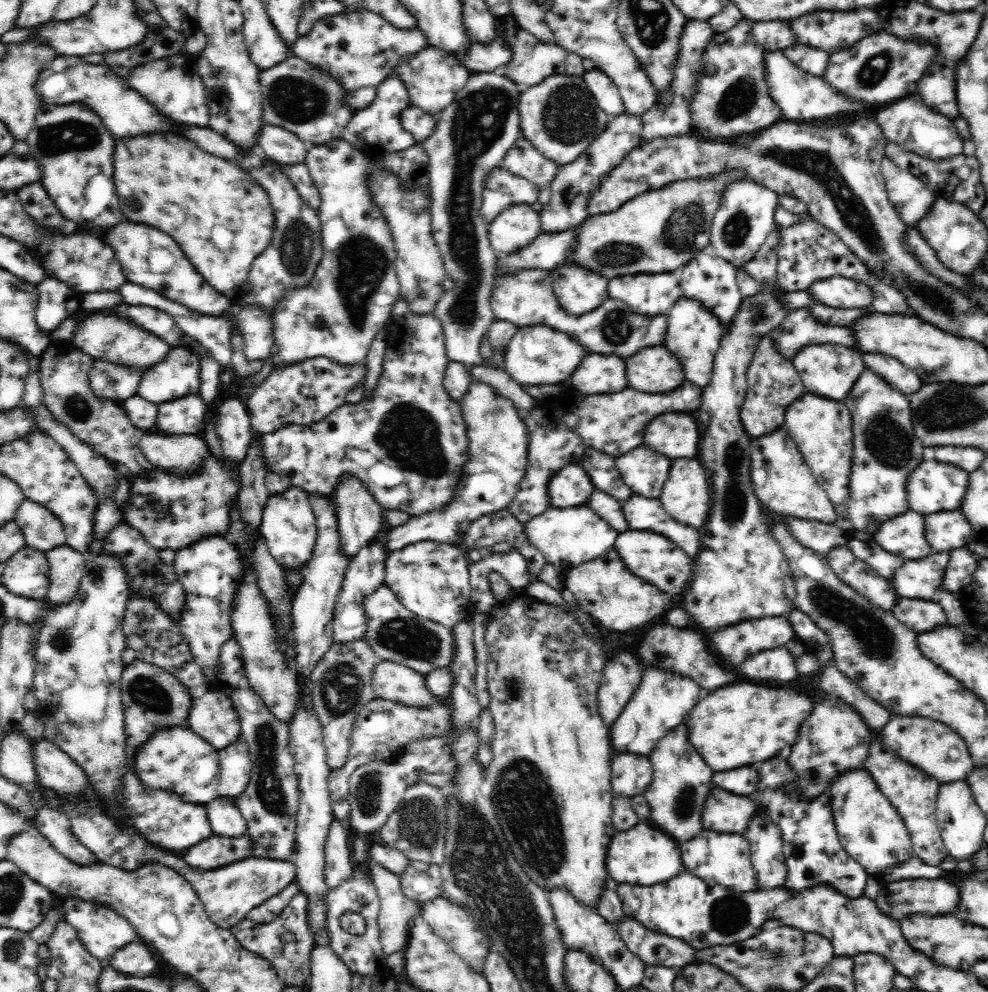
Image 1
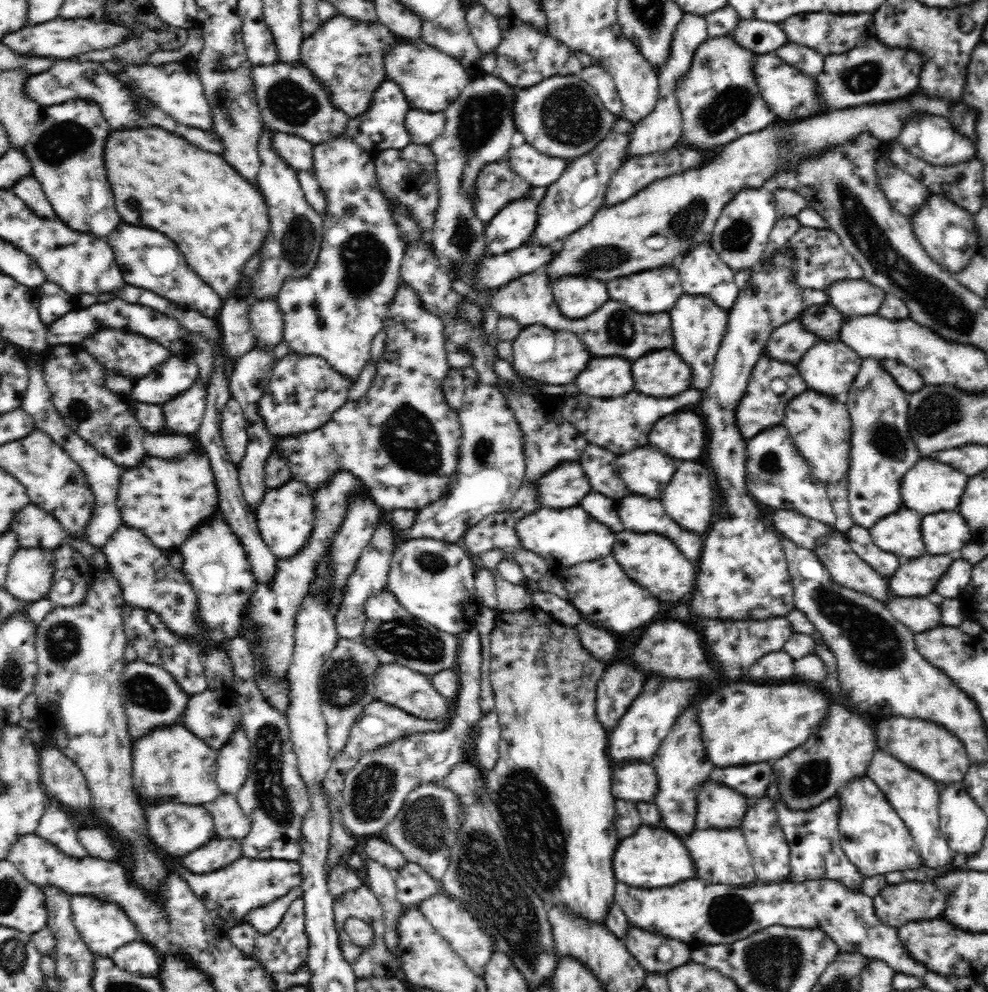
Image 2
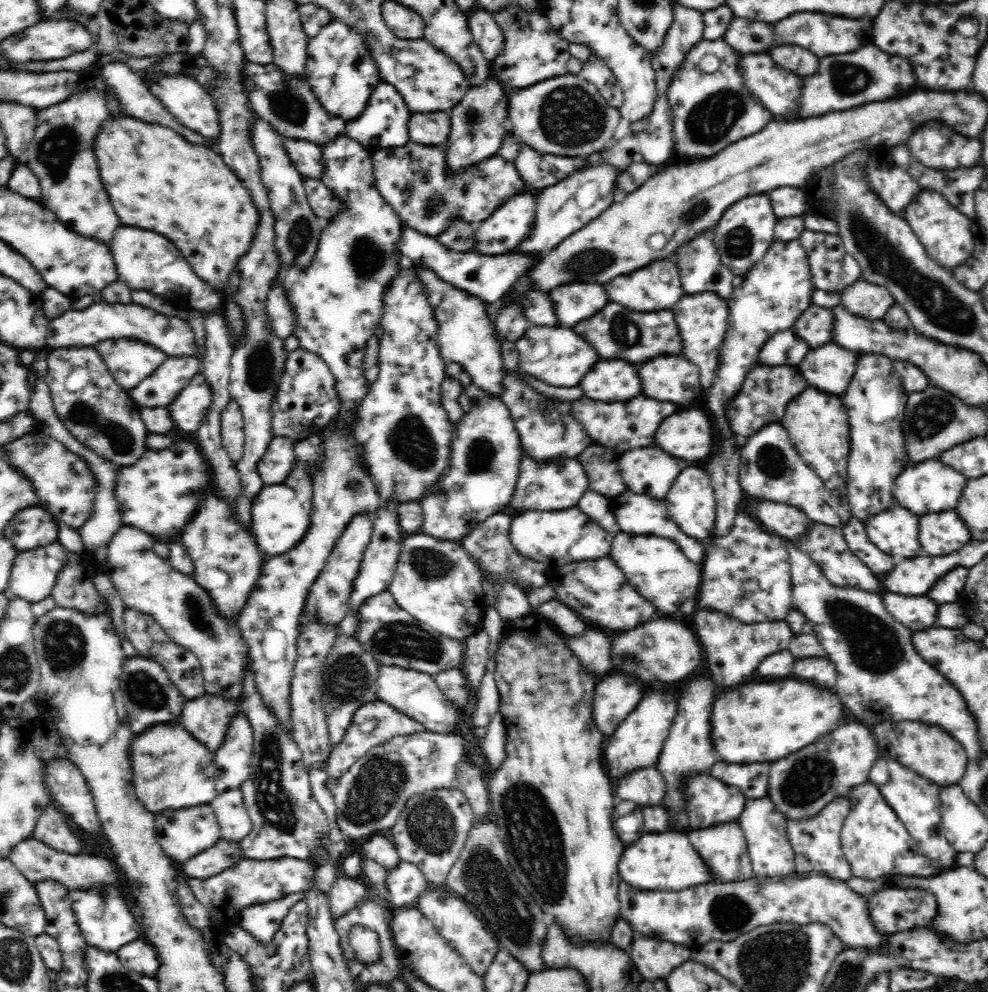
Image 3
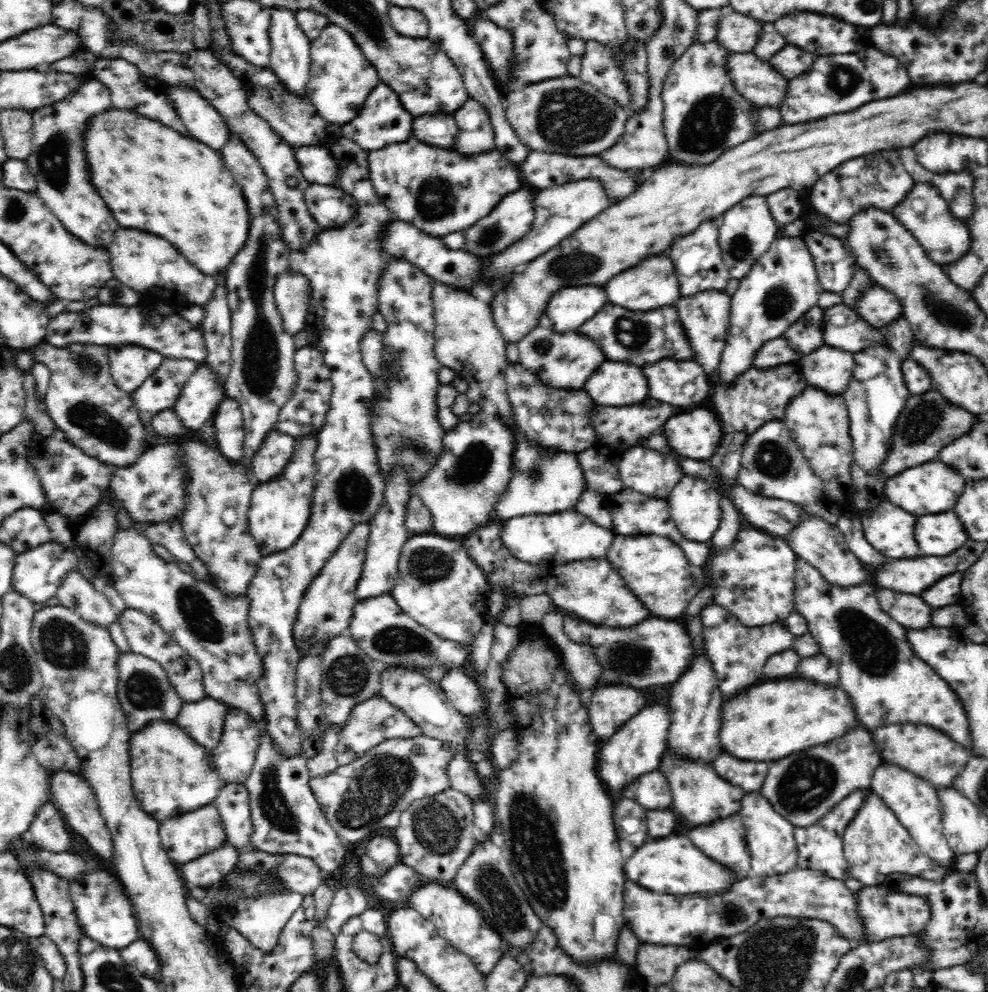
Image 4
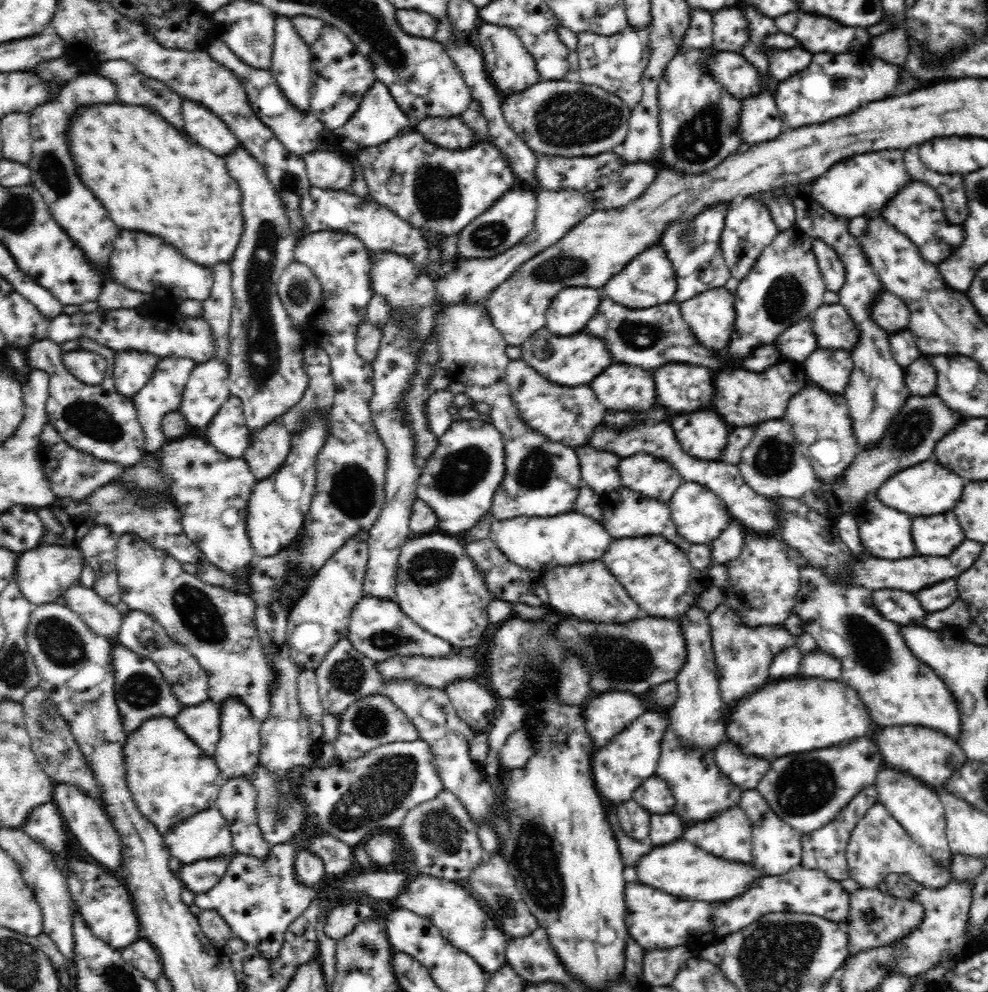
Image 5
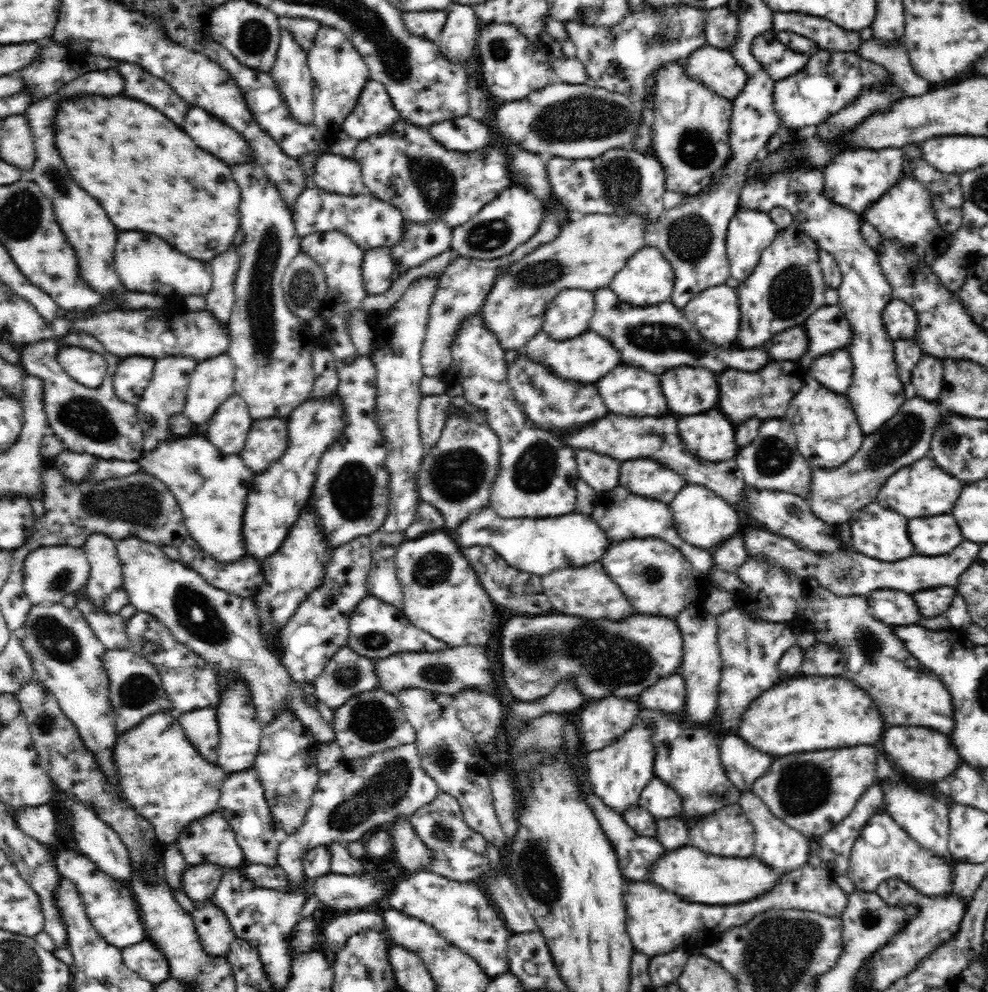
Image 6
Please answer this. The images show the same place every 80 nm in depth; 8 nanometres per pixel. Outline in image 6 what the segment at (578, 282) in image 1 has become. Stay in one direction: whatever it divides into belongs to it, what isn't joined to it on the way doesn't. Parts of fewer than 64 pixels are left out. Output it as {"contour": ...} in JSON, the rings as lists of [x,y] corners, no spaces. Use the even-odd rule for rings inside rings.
{"contour":[[[566,289],[558,292],[543,316],[541,331],[549,340],[566,342],[586,333],[594,312],[593,291]]]}

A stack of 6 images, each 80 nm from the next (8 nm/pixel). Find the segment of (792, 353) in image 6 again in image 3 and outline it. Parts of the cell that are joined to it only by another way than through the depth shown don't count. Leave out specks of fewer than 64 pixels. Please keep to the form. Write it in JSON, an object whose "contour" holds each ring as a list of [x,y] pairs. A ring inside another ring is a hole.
{"contour":[[[811,304],[798,317],[791,332],[808,343],[808,347],[820,347],[831,342],[834,320],[830,309]]]}

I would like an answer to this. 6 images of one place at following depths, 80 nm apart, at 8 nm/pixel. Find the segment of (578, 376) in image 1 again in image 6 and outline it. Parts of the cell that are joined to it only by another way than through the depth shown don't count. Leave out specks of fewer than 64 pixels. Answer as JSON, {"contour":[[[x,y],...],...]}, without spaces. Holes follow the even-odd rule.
{"contour":[[[622,364],[598,380],[596,387],[606,408],[615,414],[628,417],[662,417],[669,411],[669,406],[662,393],[660,377],[642,368],[630,368],[630,365]]]}

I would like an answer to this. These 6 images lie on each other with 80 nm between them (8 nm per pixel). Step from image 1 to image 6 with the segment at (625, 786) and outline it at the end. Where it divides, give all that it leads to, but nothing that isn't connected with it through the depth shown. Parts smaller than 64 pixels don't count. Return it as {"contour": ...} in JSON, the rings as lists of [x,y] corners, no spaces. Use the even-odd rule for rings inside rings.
{"contour":[[[656,776],[641,792],[640,807],[646,809],[656,819],[684,818],[684,801],[681,796]]]}

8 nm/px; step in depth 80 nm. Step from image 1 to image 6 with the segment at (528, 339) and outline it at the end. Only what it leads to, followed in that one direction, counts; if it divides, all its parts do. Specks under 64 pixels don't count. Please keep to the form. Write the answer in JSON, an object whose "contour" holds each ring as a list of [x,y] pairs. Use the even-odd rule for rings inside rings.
{"contour":[[[541,331],[530,340],[530,343],[526,344],[524,352],[528,357],[532,357],[534,362],[542,363],[556,376],[578,383],[598,382],[610,371],[614,371],[616,366],[623,364],[620,352],[610,344],[610,340],[588,331],[566,342],[549,340],[547,335]]]}

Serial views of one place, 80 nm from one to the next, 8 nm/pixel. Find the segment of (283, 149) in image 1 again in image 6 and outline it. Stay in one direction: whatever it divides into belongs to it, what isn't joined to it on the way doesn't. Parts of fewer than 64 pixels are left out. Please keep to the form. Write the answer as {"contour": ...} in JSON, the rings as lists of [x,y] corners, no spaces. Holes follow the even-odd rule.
{"contour":[[[332,152],[323,153],[318,158],[313,185],[344,196],[370,194],[356,160]]]}

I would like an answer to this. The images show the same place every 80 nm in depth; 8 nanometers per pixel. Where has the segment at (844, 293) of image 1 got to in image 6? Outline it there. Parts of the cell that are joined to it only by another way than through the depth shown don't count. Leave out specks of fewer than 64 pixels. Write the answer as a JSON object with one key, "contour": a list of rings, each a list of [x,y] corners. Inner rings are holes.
{"contour":[[[892,299],[882,311],[882,321],[890,337],[917,342],[919,318],[917,312],[903,300]]]}

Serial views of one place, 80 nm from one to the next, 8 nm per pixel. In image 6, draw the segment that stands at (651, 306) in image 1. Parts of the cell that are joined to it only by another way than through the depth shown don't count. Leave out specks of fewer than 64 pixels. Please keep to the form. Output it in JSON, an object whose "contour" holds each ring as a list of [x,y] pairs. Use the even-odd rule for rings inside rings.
{"contour":[[[646,246],[630,256],[625,267],[614,275],[609,287],[620,300],[634,306],[648,307],[669,300],[674,287],[674,271],[672,271],[670,261],[666,260],[660,249]]]}

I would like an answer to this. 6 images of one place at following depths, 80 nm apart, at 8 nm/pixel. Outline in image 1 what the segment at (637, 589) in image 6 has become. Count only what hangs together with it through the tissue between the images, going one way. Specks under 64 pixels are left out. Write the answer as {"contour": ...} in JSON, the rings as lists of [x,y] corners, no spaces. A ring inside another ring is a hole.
{"contour":[[[627,530],[622,532],[616,540],[614,550],[626,569],[634,576],[642,576],[650,585],[654,584],[662,592],[677,596],[685,588],[688,588],[693,575],[695,559],[684,554],[672,540],[666,540],[664,536],[658,536],[654,532],[636,532]]]}

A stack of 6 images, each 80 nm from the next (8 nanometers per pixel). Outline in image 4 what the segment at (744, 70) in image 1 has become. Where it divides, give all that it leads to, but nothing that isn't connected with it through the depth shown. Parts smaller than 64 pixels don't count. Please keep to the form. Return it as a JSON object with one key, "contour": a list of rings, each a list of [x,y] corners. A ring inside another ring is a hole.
{"contour":[[[716,40],[694,43],[678,56],[662,84],[666,152],[674,164],[705,165],[754,136],[755,105],[736,92],[724,71],[726,50]]]}

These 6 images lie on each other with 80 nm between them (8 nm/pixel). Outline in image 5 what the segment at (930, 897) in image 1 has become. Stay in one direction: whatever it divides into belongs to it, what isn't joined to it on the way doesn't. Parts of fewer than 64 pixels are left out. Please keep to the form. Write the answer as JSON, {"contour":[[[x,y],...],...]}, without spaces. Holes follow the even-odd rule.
{"contour":[[[858,888],[850,893],[850,910],[848,910],[848,918],[846,918],[846,932],[849,945],[849,953],[842,967],[847,963],[847,960],[854,955],[862,952],[874,950],[874,948],[882,948],[894,944],[894,942],[906,937],[909,932],[912,932],[924,918],[924,907],[920,902],[912,899],[902,899],[902,897],[886,896],[882,891],[869,888]]]}

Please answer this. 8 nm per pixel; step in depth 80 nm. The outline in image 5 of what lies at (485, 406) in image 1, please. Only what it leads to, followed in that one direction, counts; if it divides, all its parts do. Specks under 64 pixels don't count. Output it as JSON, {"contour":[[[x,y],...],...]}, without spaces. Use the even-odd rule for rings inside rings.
{"contour":[[[490,418],[453,419],[450,428],[437,438],[438,444],[432,450],[432,456],[426,460],[416,486],[417,498],[426,502],[438,517],[437,531],[450,535],[466,532],[482,516],[491,512],[492,496],[496,486],[502,482],[505,472],[505,452],[502,433],[490,423]]]}

